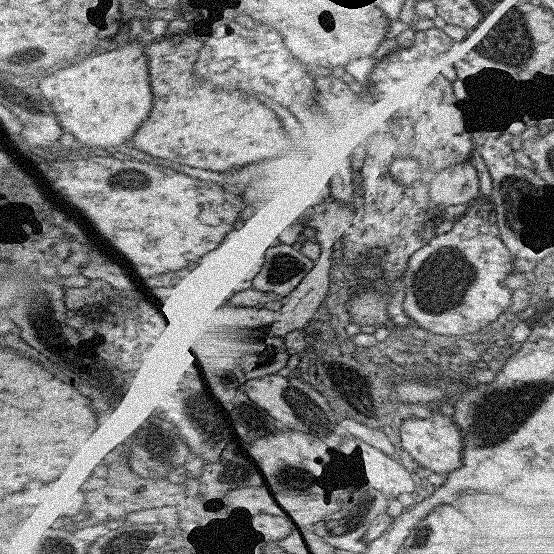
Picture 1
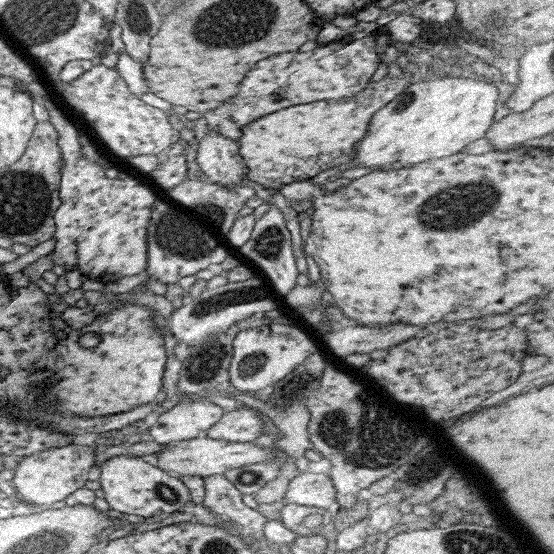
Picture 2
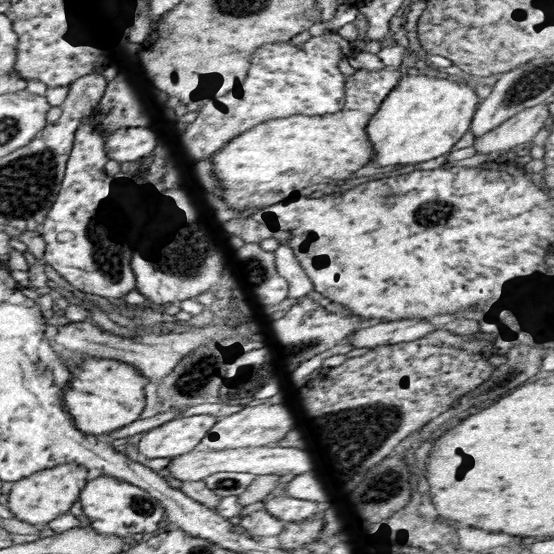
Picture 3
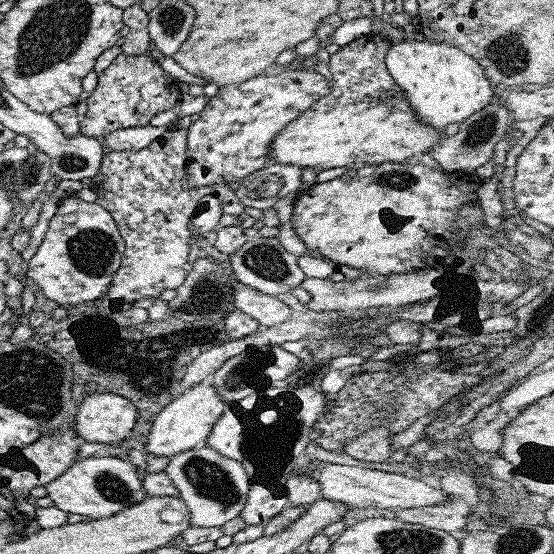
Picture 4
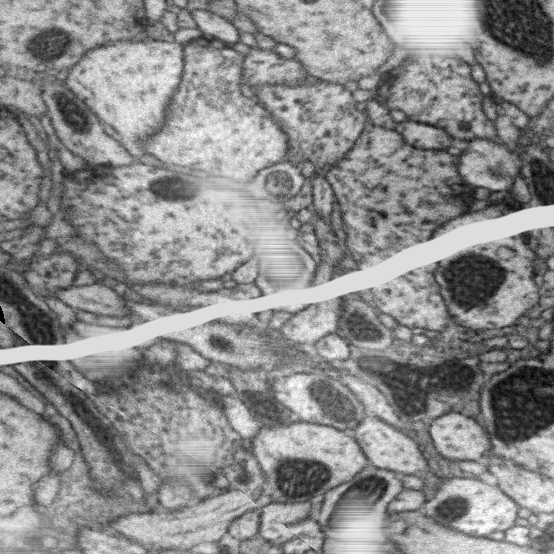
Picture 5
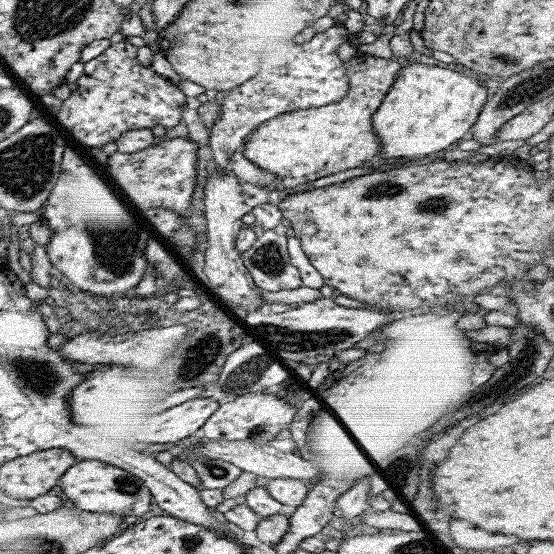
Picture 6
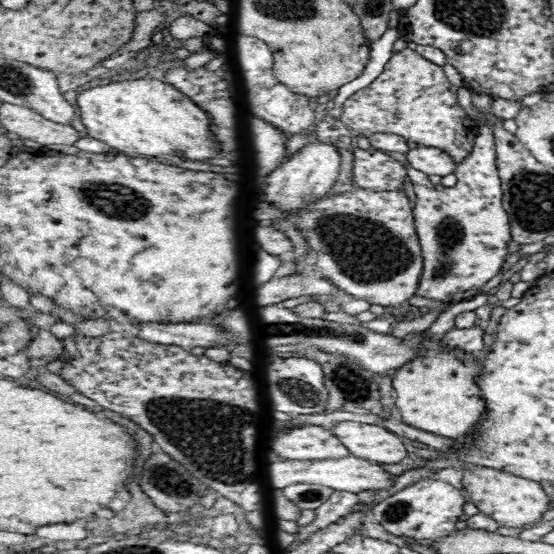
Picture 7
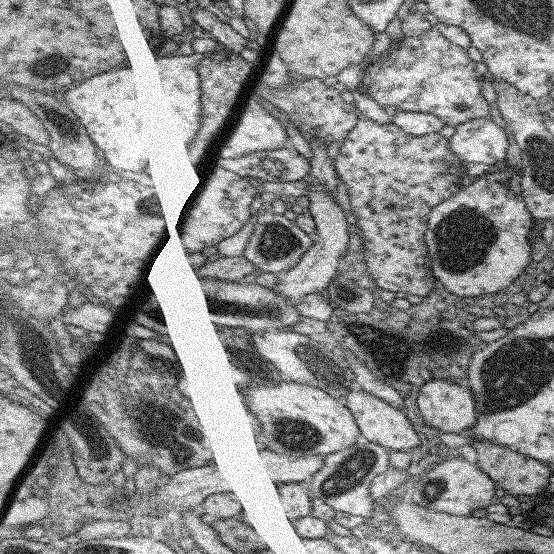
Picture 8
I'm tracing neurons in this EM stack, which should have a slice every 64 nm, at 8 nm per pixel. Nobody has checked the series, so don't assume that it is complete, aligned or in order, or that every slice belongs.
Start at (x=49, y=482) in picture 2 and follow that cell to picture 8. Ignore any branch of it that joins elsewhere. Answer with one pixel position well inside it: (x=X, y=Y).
(x=518, y=475)

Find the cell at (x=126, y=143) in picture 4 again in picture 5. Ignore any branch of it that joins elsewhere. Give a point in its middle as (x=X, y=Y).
(x=426, y=136)

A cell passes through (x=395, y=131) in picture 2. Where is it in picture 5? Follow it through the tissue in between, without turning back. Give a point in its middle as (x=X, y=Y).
(x=127, y=84)

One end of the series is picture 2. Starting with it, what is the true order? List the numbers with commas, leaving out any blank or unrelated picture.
2, 7, 3, 6, 1, 8, 5, 4

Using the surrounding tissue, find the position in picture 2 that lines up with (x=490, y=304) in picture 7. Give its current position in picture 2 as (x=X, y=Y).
(x=71, y=288)

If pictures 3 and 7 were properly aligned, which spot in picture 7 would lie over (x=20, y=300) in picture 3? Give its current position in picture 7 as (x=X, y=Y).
(x=519, y=308)

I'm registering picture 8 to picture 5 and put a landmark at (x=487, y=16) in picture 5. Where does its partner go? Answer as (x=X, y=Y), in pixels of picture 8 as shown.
(x=486, y=0)

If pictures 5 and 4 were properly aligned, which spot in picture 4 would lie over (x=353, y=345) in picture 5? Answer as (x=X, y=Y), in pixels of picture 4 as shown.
(x=218, y=319)

